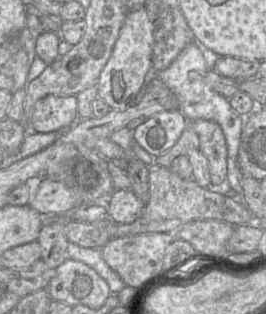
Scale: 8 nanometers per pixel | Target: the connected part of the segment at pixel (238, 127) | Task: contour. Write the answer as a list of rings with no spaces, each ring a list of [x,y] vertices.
[[[198,41],[187,45],[171,63],[171,65],[158,72],[158,78],[175,94],[179,102],[179,108],[188,121],[197,119],[210,120],[218,123],[225,137],[227,147],[227,181],[236,195],[243,195],[244,174],[238,165],[238,151],[244,116],[234,110],[228,99],[212,90],[206,83],[206,75],[210,69],[209,55]]]

